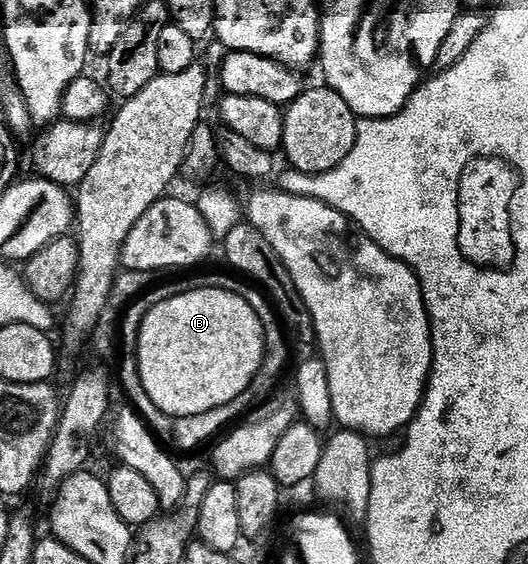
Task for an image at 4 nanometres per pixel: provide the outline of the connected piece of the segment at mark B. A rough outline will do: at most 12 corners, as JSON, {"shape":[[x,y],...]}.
{"shape":[[236,289],[170,293],[137,334],[154,411],[220,410],[265,362]]}

